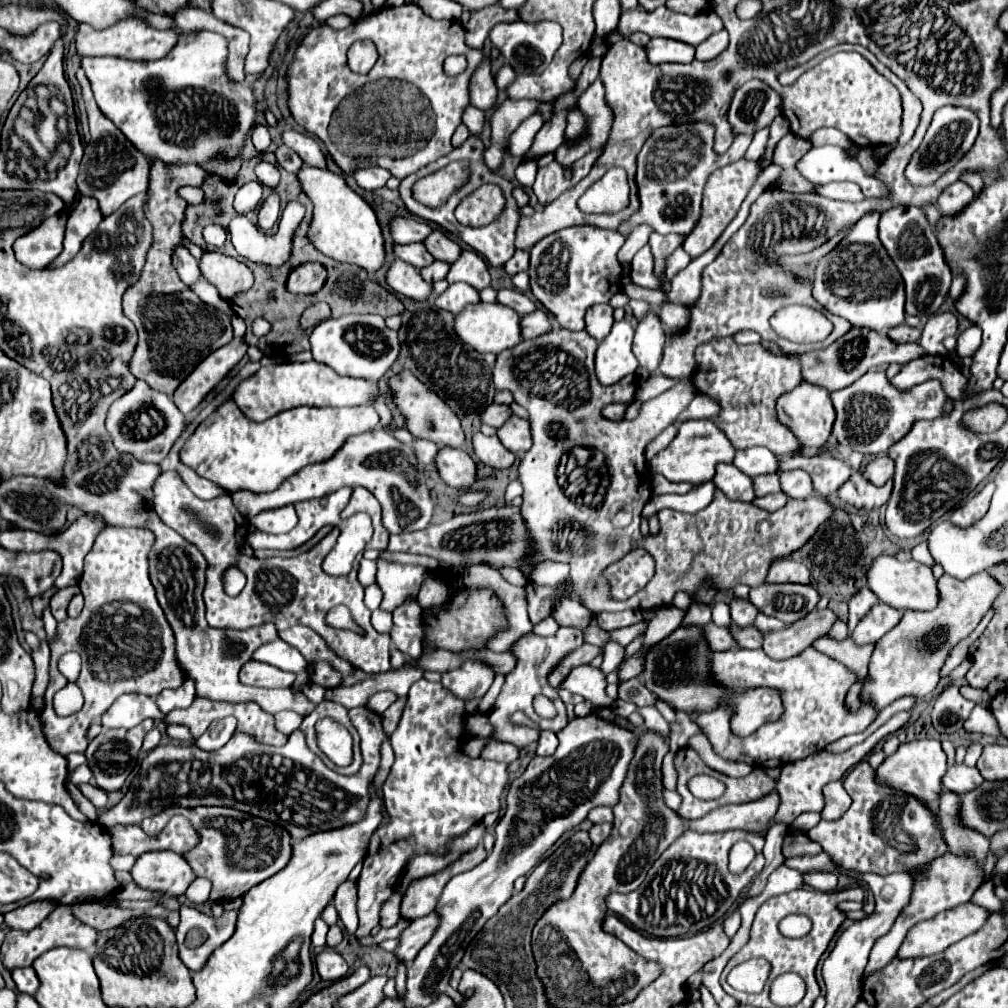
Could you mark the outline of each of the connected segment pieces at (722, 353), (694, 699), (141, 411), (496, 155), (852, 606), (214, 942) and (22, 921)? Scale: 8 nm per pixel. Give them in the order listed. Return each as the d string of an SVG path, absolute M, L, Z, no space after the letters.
M733 336L713 338L711 342L697 346L695 360L697 370L691 374L691 382L699 394L713 398L721 406L721 412L713 418L713 424L735 448L765 446L779 458L793 456L803 448L797 436L785 428L775 414L777 398L791 392L801 382L797 360L777 358L763 352L761 344L741 346L733 340Z
M679 628L647 654L645 670L641 674L643 682L659 700L673 704L673 708L681 712L707 712L715 708L717 700L723 696L721 688L717 688L713 682L709 684L707 654L709 648L701 628Z
M137 380L129 392L125 392L119 400L111 404L105 426L113 446L119 452L131 454L139 462L157 464L167 456L169 448L183 432L185 418L167 394L149 388L143 380Z
M505 100L503 104L495 106L491 112L491 148L485 150L485 162L491 168L501 166L503 162L503 144L507 140L507 136L525 120L529 118L535 110L537 110L539 102L535 100Z
M861 588L857 590L851 598L849 598L849 632L853 632L853 628L857 626L857 622L867 614L867 610L871 610L871 606L875 604L875 594L871 594L871 590Z
M181 906L181 922L177 926L177 946L179 958L189 970L201 970L215 948L229 940L235 932L237 912L223 912L223 916L213 918L197 912L195 908Z
M31 902L5 914L5 926L11 930L31 930L57 908L55 902Z

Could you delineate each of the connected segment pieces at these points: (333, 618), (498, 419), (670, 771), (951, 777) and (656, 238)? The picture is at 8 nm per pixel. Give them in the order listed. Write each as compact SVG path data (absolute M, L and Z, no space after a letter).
M335 606L335 608L331 608L329 612L327 612L327 624L331 626L331 628L337 628L337 630L353 630L353 632L357 632L357 634L365 634L363 632L363 628L357 624L357 622L347 622L345 620L345 612L347 612L347 608L345 606Z
M489 404L489 406L479 414L481 422L483 422L483 424L489 424L489 426L493 426L493 428L503 426L503 422L505 422L509 416L511 416L511 410L509 410L509 406L503 406L503 404Z
M669 752L665 758L663 758L663 786L667 790L675 790L675 782L677 782L677 774L675 774L675 768L673 768L673 752Z
M955 764L943 776L943 786L955 794L965 794L983 784L983 776L977 768L969 768L965 764Z
M655 232L651 234L649 246L651 246L651 250L653 250L653 256L659 258L659 264L655 264L655 274L661 276L665 256L671 254L675 248L679 248L679 246L683 244L683 240L685 240L685 238L679 238L679 236L673 236L673 234L669 234L669 236L661 236L661 234L655 234Z

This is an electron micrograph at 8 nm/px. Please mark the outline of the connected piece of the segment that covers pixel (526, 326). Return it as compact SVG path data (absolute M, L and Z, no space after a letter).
M535 310L531 314L525 314L521 318L521 336L523 340L527 338L537 338L537 334L545 334L551 330L551 320L543 310Z

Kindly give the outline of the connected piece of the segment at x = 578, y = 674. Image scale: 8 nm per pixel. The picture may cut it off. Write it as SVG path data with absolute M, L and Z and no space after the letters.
M577 666L569 672L559 688L569 690L571 694L581 694L585 700L593 702L597 708L611 706L611 698L605 696L605 676L599 668Z

